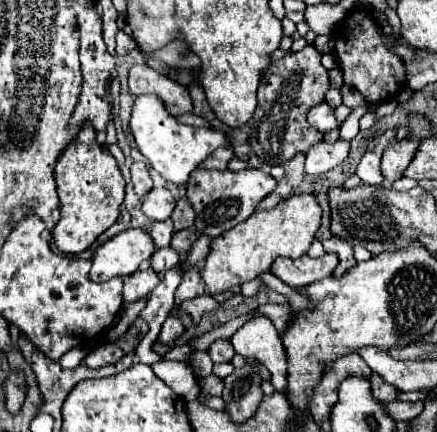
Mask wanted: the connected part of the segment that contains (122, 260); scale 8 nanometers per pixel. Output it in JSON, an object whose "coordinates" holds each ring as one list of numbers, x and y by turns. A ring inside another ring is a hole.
{"coordinates":[[128,229,102,243,94,257,90,279,104,283,112,277,130,277,140,269,144,261,152,257,156,247,152,247,152,237,144,229]]}

